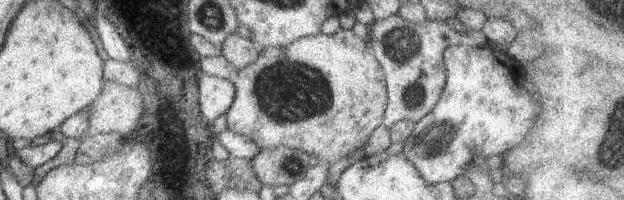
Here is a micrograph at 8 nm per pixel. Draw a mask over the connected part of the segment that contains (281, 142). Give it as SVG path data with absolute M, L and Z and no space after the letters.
M340 29L327 35L320 32L313 37L302 37L283 47L270 47L246 68L231 74L235 86L235 99L225 112L228 130L252 139L261 149L288 147L328 164L342 158L351 159L351 154L368 142L370 134L384 124L387 108L385 72L378 62L368 39L358 37L352 31Z

